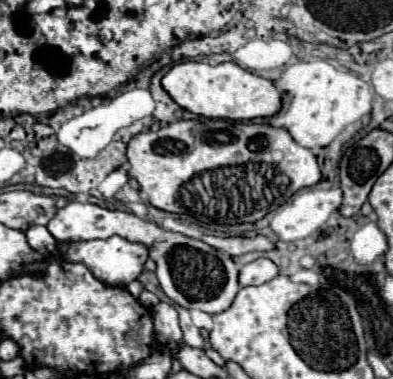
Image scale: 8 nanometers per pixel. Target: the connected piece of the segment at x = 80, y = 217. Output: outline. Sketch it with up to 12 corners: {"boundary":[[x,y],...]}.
{"boundary":[[72,201],[46,227],[56,241],[120,235],[148,245],[160,287],[216,315],[238,267],[202,241],[128,211]]}

